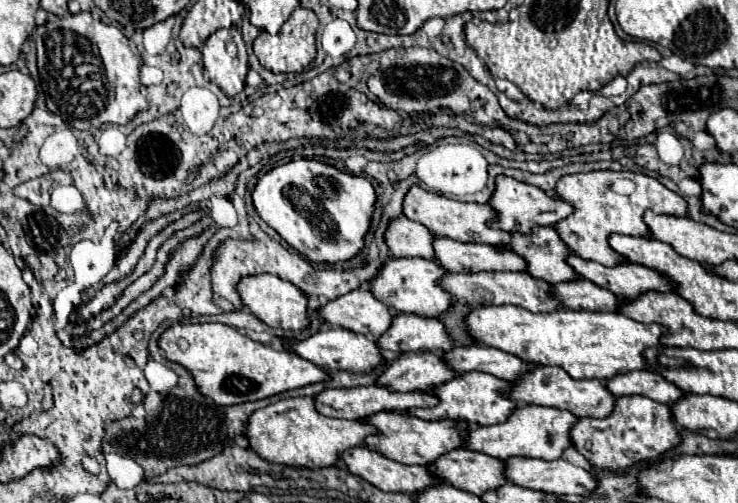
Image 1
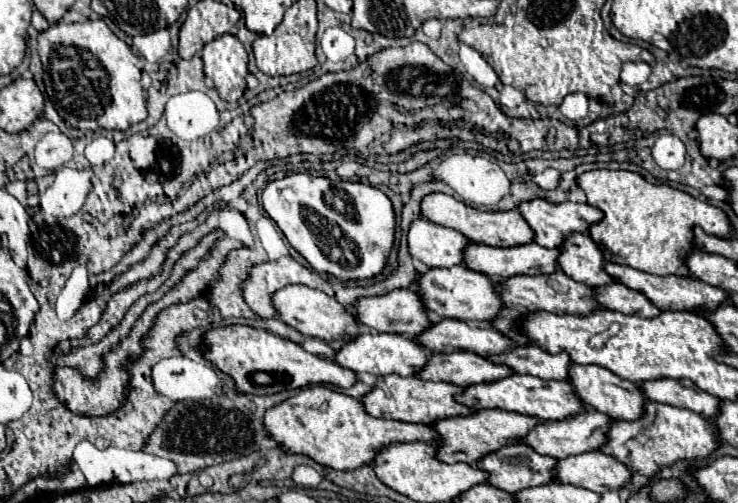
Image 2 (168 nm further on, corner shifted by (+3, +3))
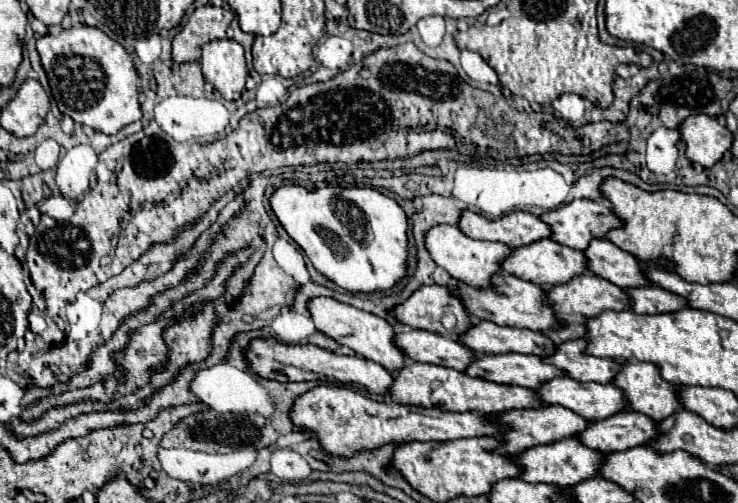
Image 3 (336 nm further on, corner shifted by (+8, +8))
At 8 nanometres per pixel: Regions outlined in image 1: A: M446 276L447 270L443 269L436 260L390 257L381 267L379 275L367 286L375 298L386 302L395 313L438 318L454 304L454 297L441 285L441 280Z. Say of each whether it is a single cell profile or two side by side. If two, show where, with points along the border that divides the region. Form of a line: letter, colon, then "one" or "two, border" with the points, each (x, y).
A: one

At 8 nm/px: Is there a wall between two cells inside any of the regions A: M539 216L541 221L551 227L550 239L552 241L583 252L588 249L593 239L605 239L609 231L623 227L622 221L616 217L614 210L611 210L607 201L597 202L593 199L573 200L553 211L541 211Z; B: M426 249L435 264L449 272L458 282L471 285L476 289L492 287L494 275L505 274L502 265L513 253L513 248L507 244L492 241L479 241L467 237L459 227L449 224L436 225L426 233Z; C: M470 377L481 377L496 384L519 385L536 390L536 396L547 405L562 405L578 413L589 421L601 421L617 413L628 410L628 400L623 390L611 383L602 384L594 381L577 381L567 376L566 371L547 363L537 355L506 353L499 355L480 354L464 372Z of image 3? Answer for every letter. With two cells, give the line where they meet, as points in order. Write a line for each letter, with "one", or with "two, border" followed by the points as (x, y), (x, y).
A: one
B: one
C: two, border (566, 376), (552, 377), (544, 381), (536, 389)

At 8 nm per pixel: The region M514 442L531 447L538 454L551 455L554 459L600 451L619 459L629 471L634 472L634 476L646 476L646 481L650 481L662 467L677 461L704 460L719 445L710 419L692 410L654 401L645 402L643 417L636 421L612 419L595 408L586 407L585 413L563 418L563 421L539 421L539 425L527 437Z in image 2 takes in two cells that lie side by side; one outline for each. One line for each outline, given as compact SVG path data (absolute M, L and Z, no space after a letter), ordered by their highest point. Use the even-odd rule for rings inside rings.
M646 401L643 417L636 421L613 419L609 426L607 442L599 448L601 454L611 455L624 463L634 476L646 476L650 481L654 474L666 465L677 461L704 460L719 445L714 425L710 419L677 406Z
M586 407L585 413L563 418L563 421L539 421L539 425L535 426L527 437L514 440L514 442L531 447L538 454L551 455L554 459L572 457L575 454L599 451L599 448L607 442L607 434L612 421L610 416L598 412L595 408Z

